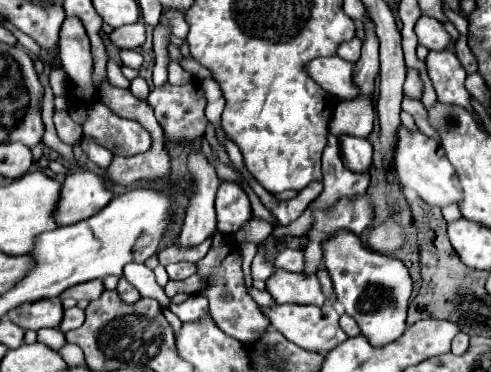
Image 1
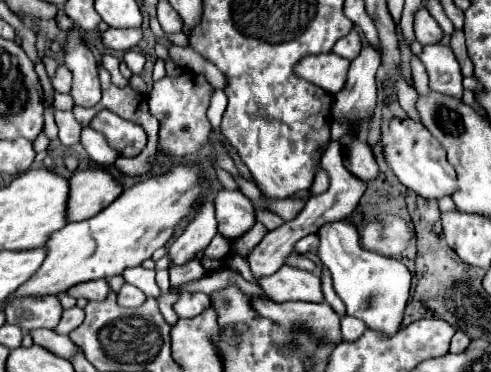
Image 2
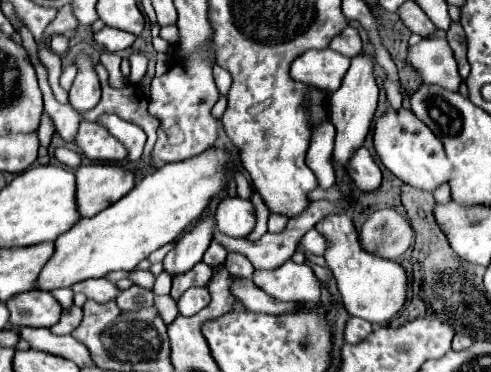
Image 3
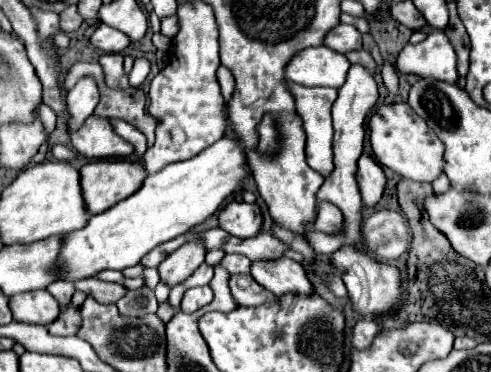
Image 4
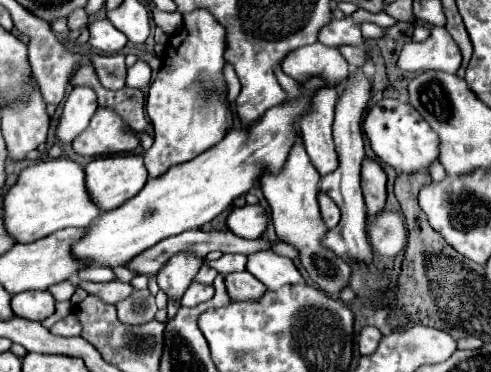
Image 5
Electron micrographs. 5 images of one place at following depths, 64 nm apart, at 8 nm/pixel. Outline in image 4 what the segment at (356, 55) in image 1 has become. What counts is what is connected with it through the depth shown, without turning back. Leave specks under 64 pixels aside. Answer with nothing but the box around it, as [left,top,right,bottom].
[324,24,362,52]

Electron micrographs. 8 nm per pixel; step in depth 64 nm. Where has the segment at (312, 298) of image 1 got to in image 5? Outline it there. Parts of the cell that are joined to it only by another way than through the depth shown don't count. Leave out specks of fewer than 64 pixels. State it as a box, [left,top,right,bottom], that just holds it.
[246,252,304,292]

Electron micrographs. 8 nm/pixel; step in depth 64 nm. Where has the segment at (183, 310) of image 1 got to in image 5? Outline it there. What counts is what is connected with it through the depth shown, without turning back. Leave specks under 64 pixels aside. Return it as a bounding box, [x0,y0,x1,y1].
[180,282,214,308]

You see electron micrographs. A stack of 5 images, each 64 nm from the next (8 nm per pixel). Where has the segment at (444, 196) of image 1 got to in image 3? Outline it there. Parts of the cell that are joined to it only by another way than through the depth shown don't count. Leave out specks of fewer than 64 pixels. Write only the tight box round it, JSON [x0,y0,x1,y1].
[374,108,452,192]

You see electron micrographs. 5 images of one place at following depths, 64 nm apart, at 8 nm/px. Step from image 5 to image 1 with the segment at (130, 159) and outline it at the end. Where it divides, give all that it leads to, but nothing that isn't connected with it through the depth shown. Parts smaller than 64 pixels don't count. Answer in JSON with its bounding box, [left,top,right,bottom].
[54,170,112,226]

